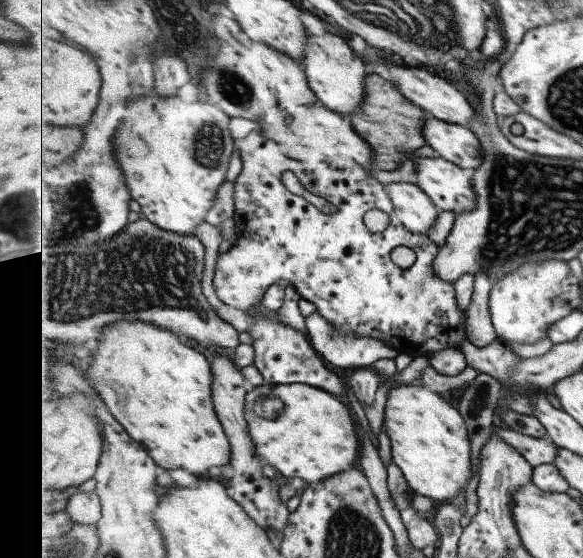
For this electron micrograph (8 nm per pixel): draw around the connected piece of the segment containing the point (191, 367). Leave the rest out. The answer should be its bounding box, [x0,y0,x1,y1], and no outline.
[86,319,231,475]

